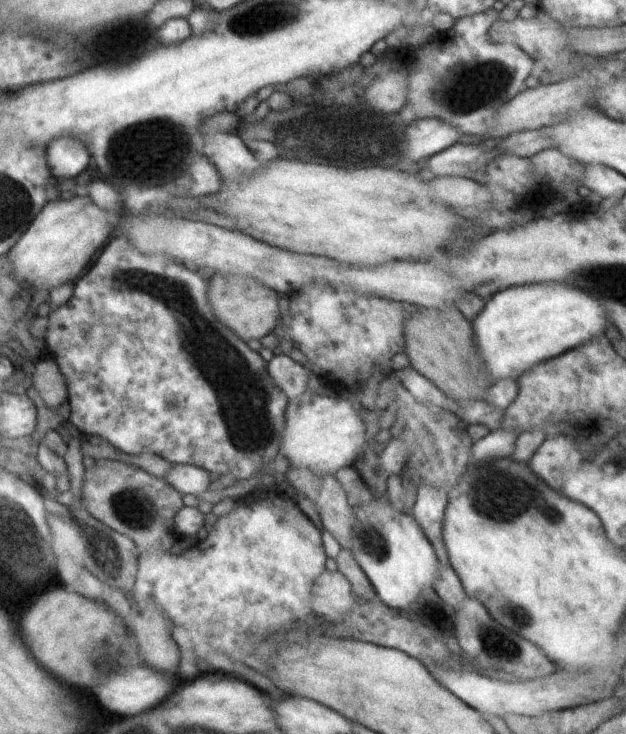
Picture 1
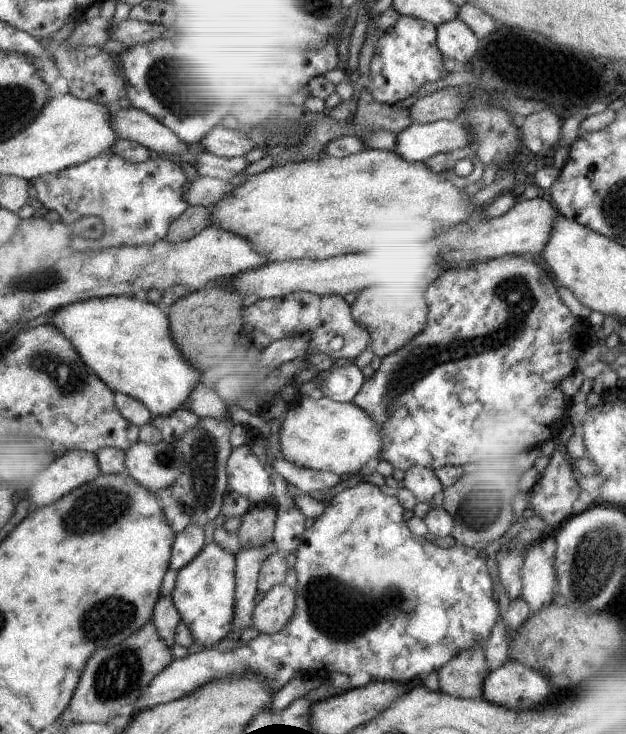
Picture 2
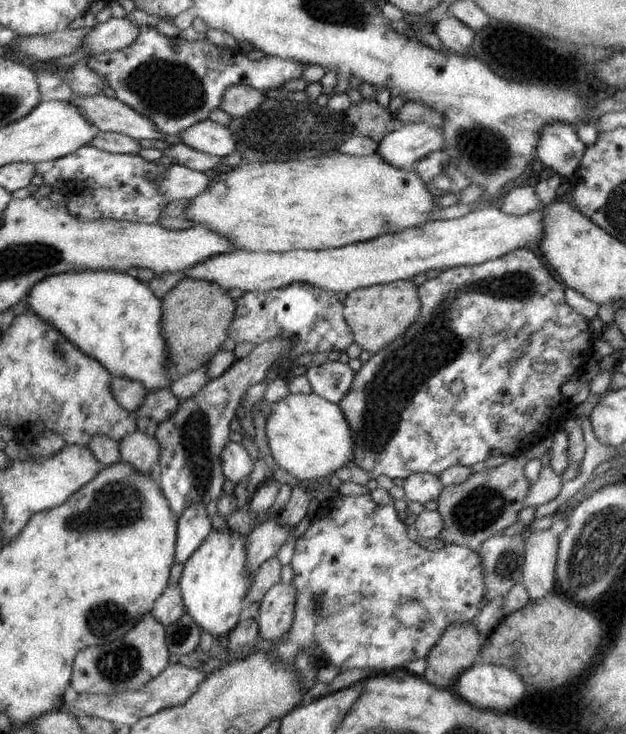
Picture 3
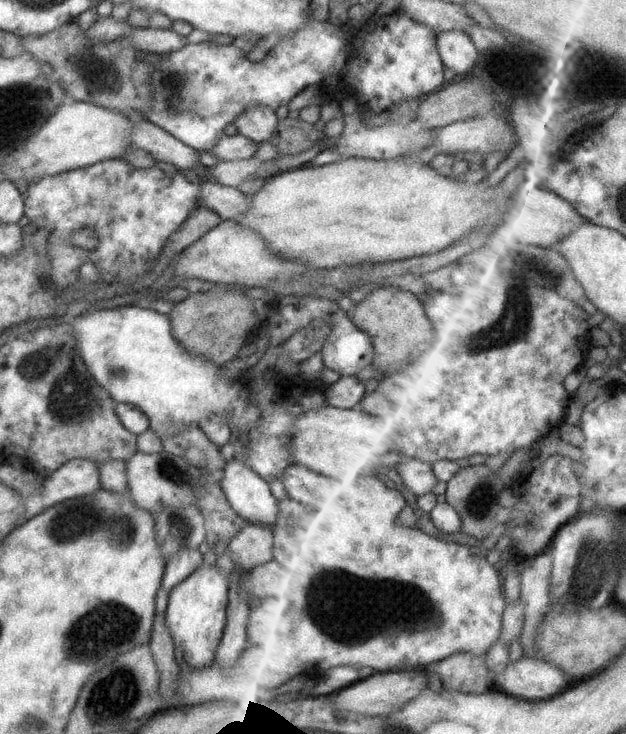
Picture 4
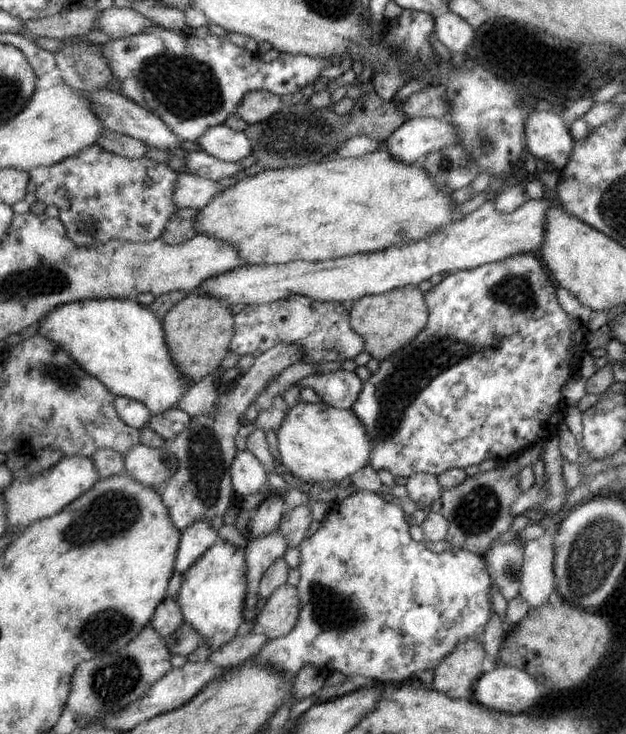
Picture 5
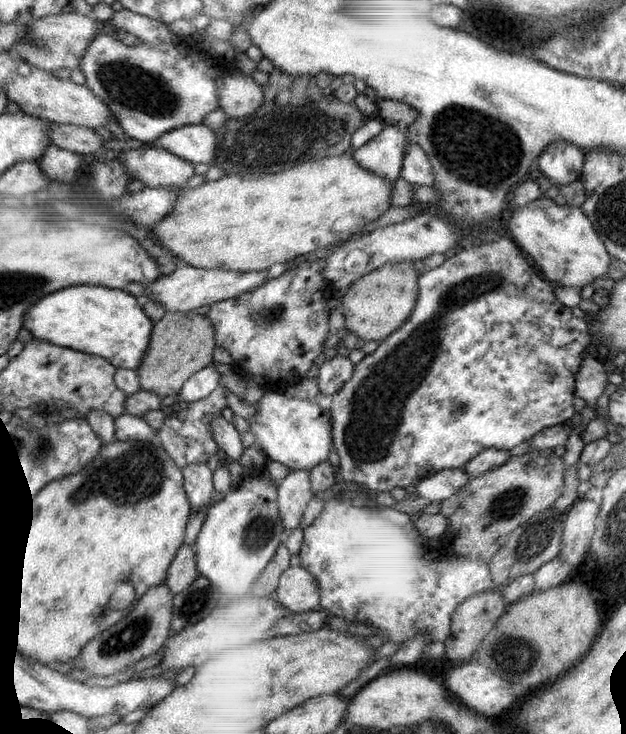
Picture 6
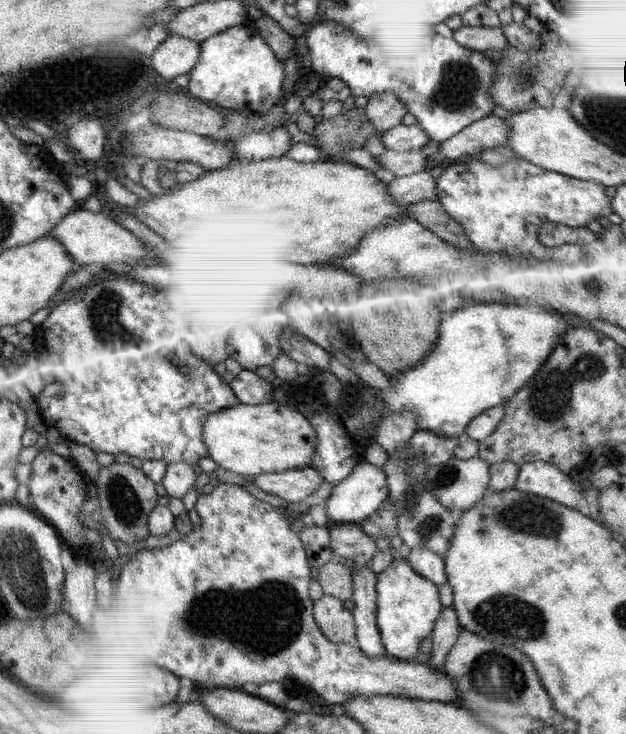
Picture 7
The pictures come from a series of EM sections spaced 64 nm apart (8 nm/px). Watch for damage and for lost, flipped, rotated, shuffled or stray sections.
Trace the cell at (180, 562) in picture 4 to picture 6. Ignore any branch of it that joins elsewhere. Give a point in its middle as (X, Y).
(197, 478)

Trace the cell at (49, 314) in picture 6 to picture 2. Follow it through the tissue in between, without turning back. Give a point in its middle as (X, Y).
(127, 342)

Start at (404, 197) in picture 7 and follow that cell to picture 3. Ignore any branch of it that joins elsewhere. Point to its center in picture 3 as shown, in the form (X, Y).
(183, 183)

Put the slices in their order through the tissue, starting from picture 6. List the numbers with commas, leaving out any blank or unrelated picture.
6, 1, 3, 5, 2, 7, 4

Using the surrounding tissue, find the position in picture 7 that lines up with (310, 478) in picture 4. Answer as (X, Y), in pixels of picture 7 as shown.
(285, 477)

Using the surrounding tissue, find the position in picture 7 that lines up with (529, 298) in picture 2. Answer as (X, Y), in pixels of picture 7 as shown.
(92, 304)

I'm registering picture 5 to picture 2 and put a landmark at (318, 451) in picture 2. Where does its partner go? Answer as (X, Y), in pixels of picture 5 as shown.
(321, 457)

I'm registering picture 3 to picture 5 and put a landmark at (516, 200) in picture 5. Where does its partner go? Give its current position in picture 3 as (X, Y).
(522, 202)

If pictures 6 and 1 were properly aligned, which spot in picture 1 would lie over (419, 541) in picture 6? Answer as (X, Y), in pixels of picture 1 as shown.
(202, 535)

